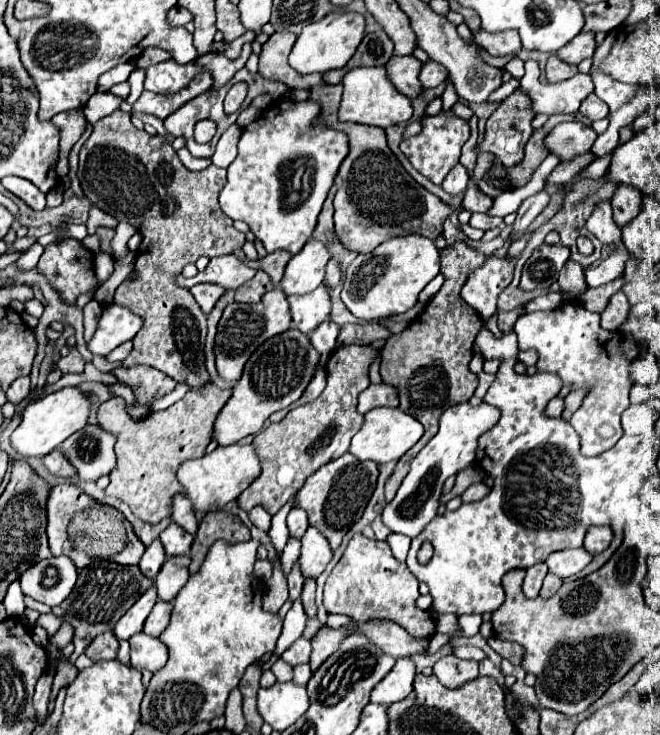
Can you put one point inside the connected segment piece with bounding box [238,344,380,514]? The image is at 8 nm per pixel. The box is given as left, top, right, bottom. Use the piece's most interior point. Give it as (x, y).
(312, 435)

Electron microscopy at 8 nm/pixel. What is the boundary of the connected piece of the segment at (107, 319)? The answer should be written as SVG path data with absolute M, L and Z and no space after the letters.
M110 302L104 306L96 332L88 342L88 350L98 356L110 354L116 346L132 340L138 330L144 326L138 314L132 314L126 306L118 302Z

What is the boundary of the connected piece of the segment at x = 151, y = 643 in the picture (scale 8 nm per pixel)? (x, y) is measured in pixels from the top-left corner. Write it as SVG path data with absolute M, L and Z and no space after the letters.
M144 632L134 634L130 638L130 656L132 656L132 666L136 668L146 668L150 672L158 672L166 660L168 660L168 648L160 638L152 638Z

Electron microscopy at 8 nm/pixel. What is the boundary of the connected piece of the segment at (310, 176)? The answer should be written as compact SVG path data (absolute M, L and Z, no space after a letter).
M286 98L272 104L242 130L244 134L238 142L238 156L228 166L228 182L220 192L222 212L232 220L246 222L252 234L264 244L268 254L276 250L298 254L302 250L316 228L316 218L322 210L328 190L334 184L334 176L348 154L348 136L344 132L332 130L324 124L314 126L314 120L320 116L320 112L322 108L314 100L294 102Z

